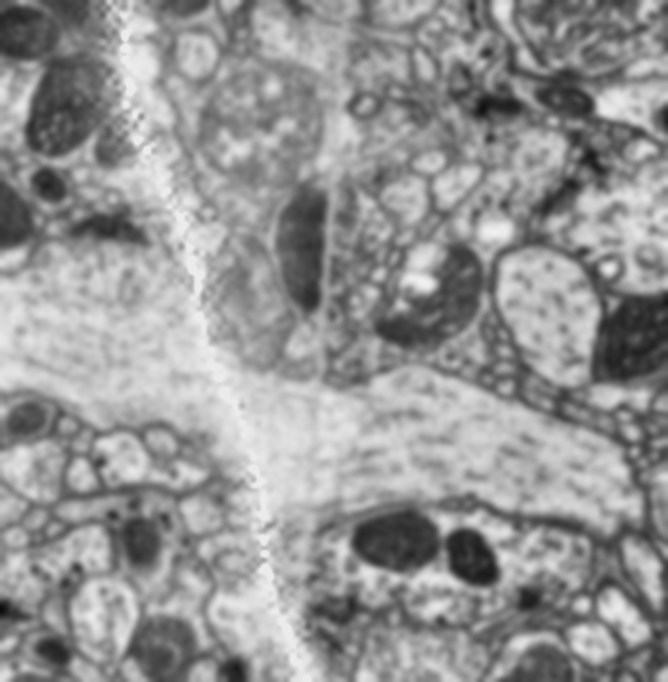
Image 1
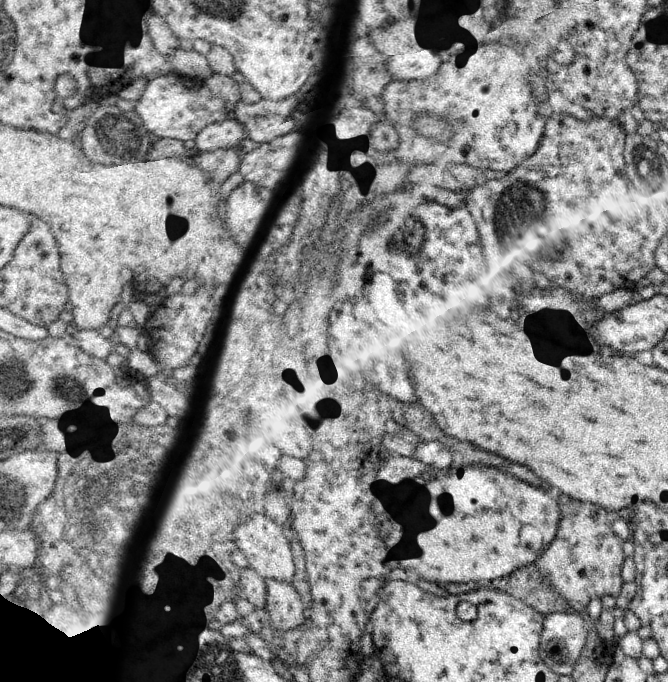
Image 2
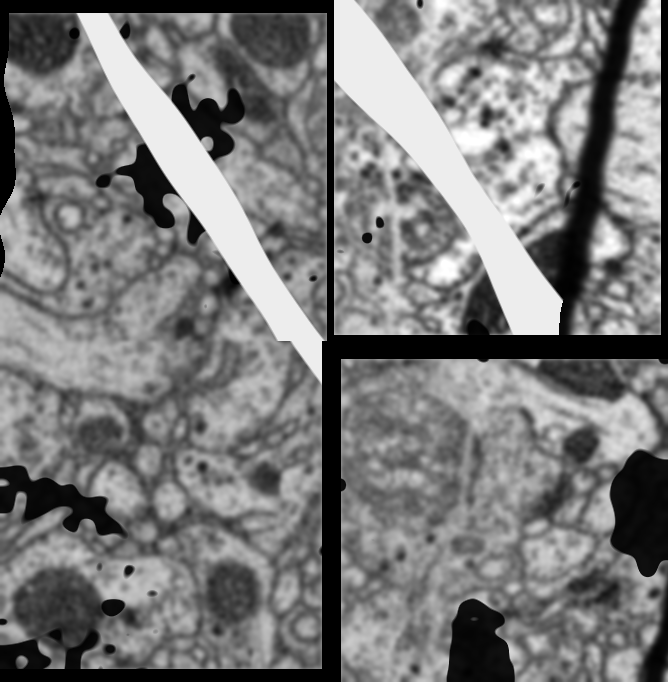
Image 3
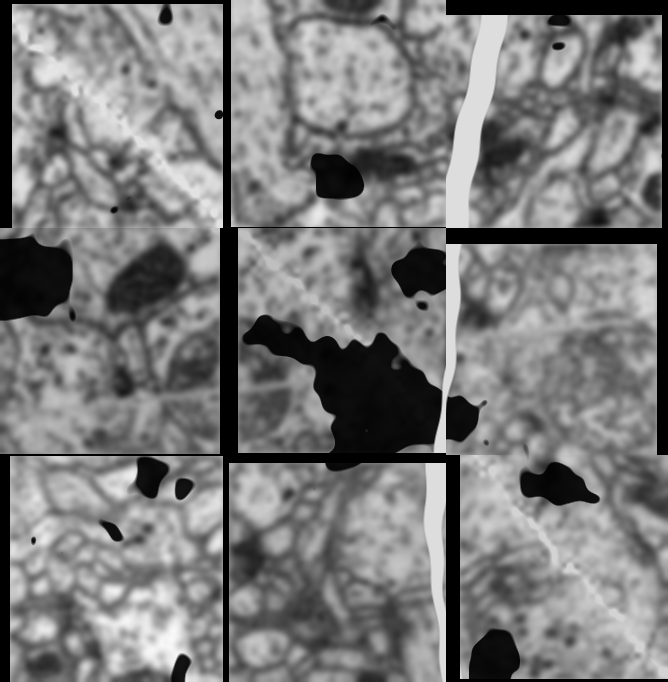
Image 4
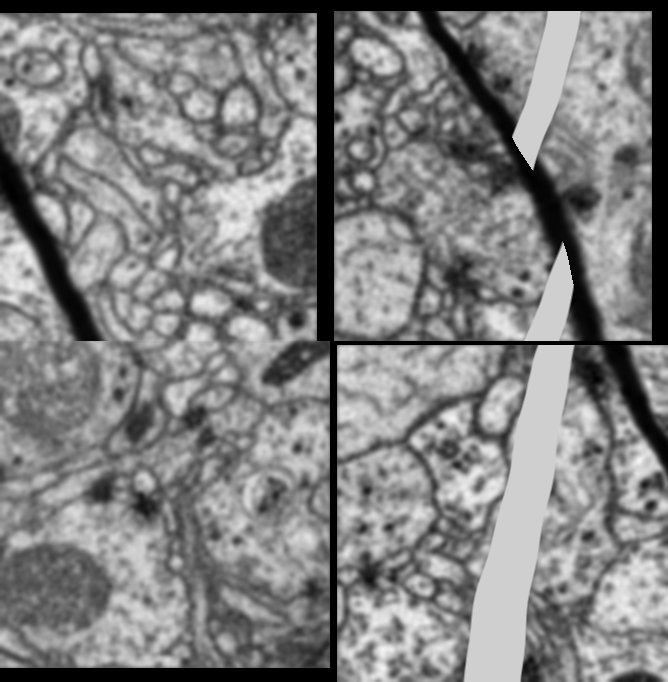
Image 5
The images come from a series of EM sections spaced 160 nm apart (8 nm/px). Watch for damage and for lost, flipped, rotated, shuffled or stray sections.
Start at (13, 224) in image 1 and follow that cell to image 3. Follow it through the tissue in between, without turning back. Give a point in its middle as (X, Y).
(19, 245)

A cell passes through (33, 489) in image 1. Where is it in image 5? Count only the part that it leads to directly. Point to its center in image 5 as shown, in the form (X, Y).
(241, 108)

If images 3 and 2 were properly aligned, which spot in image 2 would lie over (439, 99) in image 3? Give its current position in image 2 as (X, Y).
(337, 313)

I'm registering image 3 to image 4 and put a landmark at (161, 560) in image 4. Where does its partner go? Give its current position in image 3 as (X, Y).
(216, 589)

